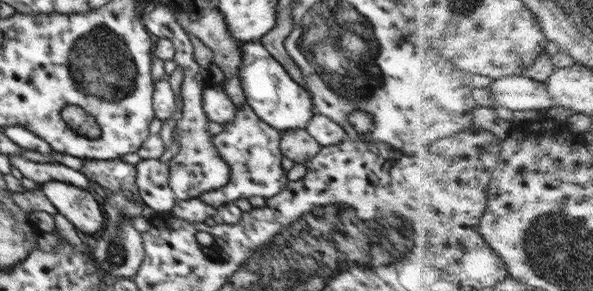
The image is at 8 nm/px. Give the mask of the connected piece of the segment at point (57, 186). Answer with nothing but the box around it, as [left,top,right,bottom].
[41,180,103,236]

